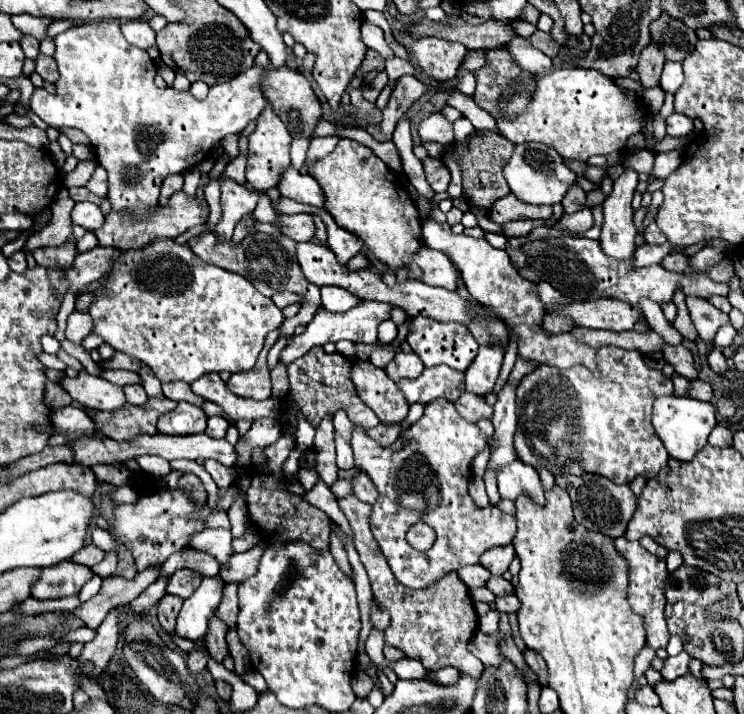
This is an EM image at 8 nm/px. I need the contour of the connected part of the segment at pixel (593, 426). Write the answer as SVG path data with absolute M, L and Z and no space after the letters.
M602 346L596 350L596 366L600 376L594 376L592 370L580 364L566 370L542 364L520 380L520 390L516 390L518 428L514 434L520 460L534 468L546 468L552 474L600 474L614 484L630 484L636 476L654 478L662 470L668 470L668 452L652 426L652 406L660 396L674 396L672 380L662 370L648 368L638 350Z

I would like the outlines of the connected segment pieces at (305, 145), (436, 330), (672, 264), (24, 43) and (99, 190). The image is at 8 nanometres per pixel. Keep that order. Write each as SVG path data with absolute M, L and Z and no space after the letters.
M294 138L291 143L290 156L291 164L295 168L301 168L306 159L306 152L309 148L310 139Z
M416 316L410 322L406 340L408 340L410 348L422 358L424 366L446 364L458 372L464 372L472 364L474 356L478 354L478 342L472 338L470 330L464 324L456 324L456 322L436 322L432 318Z
M672 252L662 260L662 266L672 272L684 272L690 266L690 256L684 252Z
M24 35L19 41L22 50L29 59L36 59L39 54L40 41L30 35Z
M102 166L96 168L96 172L92 174L92 178L90 178L90 182L86 184L86 188L88 188L90 192L94 192L96 196L100 196L100 198L104 198L104 196L108 194L108 178L106 178L106 170L104 170Z

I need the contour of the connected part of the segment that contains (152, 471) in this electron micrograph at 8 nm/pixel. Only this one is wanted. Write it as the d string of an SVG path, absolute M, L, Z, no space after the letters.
M138 456L136 462L140 464L140 470L144 474L148 474L150 478L162 478L162 476L166 476L170 472L168 460L160 458L160 456L152 456L152 458L150 456Z

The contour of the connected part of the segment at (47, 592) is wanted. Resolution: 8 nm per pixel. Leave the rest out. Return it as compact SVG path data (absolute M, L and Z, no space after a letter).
M64 560L56 566L42 570L42 576L32 586L32 598L48 600L48 598L74 596L92 576L94 574L88 566Z

